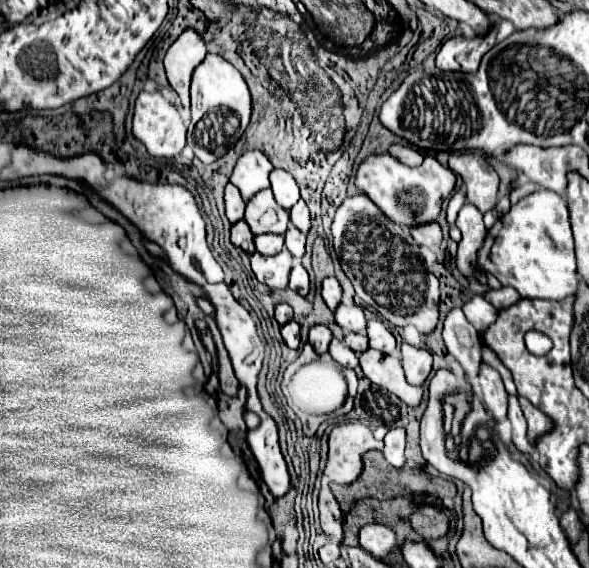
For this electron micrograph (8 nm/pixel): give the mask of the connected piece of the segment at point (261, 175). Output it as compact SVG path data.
M246 151L236 163L230 175L230 183L234 183L240 189L244 201L248 201L254 193L270 187L270 179L268 179L270 169L272 169L272 163L264 153Z

